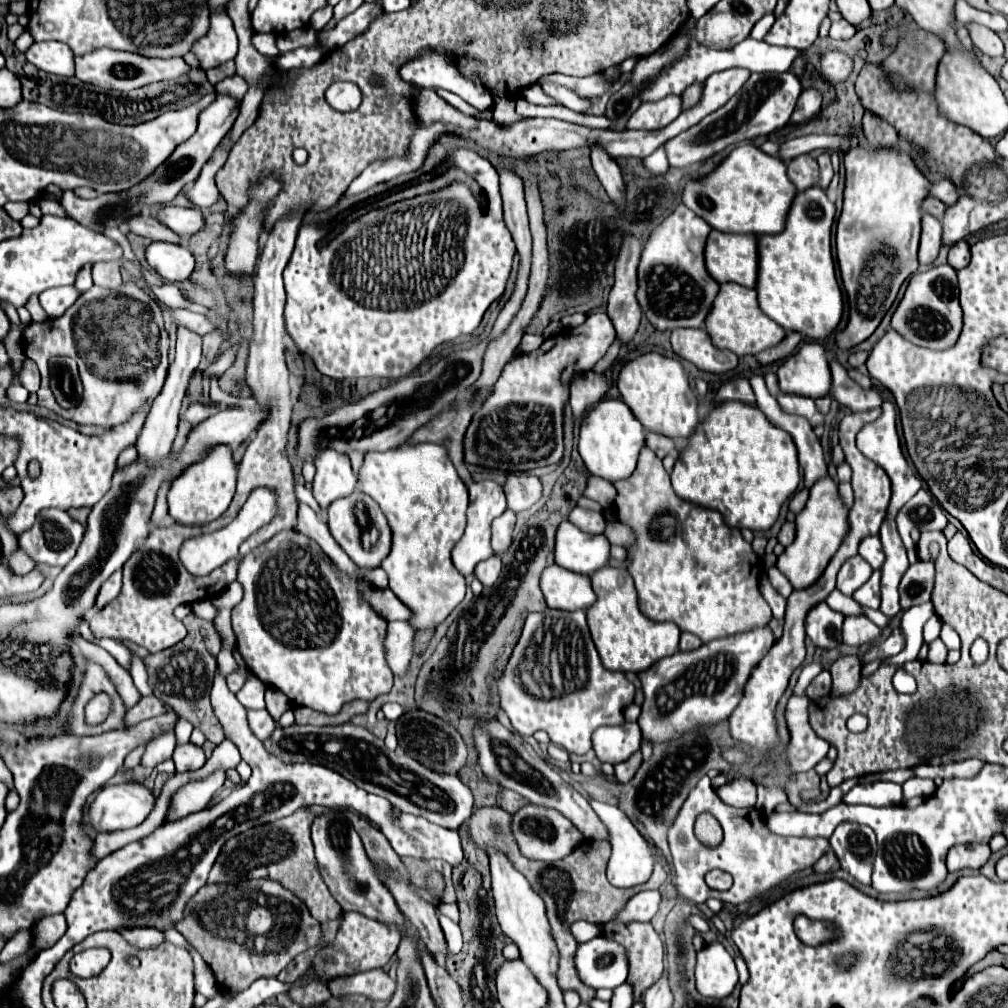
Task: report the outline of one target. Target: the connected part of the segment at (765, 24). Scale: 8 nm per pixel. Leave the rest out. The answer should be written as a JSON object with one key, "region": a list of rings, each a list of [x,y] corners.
{"region":[[[765,14],[765,16],[753,26],[751,36],[753,36],[755,40],[763,40],[763,36],[765,36],[767,30],[773,26],[773,22],[775,22],[775,16],[773,16],[773,14]]]}

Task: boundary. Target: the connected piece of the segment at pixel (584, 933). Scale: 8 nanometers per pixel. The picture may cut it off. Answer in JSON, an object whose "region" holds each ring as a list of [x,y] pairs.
{"region":[[[575,922],[571,926],[571,934],[577,942],[587,942],[591,938],[595,938],[599,934],[599,926],[595,924],[587,924],[587,922]]]}

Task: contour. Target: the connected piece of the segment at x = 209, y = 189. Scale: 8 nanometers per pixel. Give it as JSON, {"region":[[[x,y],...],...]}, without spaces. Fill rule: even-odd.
{"region":[[[227,134],[221,140],[221,144],[217,146],[217,152],[213,154],[213,158],[203,166],[199,178],[195,180],[195,186],[185,190],[187,200],[193,202],[197,208],[209,208],[221,198],[221,194],[219,194],[219,190],[215,186],[215,174],[227,162],[231,146],[233,146],[233,142],[229,142],[229,134]]]}

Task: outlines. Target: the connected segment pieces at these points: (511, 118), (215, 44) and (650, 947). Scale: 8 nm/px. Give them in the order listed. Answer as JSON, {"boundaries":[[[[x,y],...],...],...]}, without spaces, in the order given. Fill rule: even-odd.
{"boundaries":[[[[491,94],[491,96],[493,96],[493,100],[495,100],[491,122],[495,122],[497,126],[511,126],[511,124],[523,120],[523,116],[519,116],[519,114],[515,112],[515,102],[513,102],[513,100],[509,100],[507,96],[501,98],[501,94],[499,94],[499,96]]],[[[211,14],[209,32],[199,38],[193,46],[193,52],[201,60],[201,68],[209,70],[215,66],[233,60],[237,54],[237,34],[233,30],[233,22],[227,14]]],[[[609,922],[601,928],[599,936],[605,936],[605,938],[609,936],[615,942],[621,942],[621,946],[625,946],[625,954],[629,962],[627,982],[633,986],[637,994],[637,1002],[641,1002],[645,990],[649,990],[649,986],[653,986],[653,982],[657,982],[657,978],[661,978],[663,974],[663,954],[665,954],[663,940],[653,930],[651,922]]]]}

